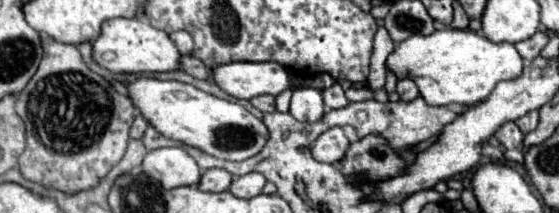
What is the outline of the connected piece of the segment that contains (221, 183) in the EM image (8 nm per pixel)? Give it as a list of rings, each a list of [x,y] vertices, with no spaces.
[[[214,168],[214,170],[206,170],[202,174],[202,180],[198,182],[198,188],[204,190],[204,192],[224,192],[224,190],[228,190],[230,182],[232,182],[230,172]]]

